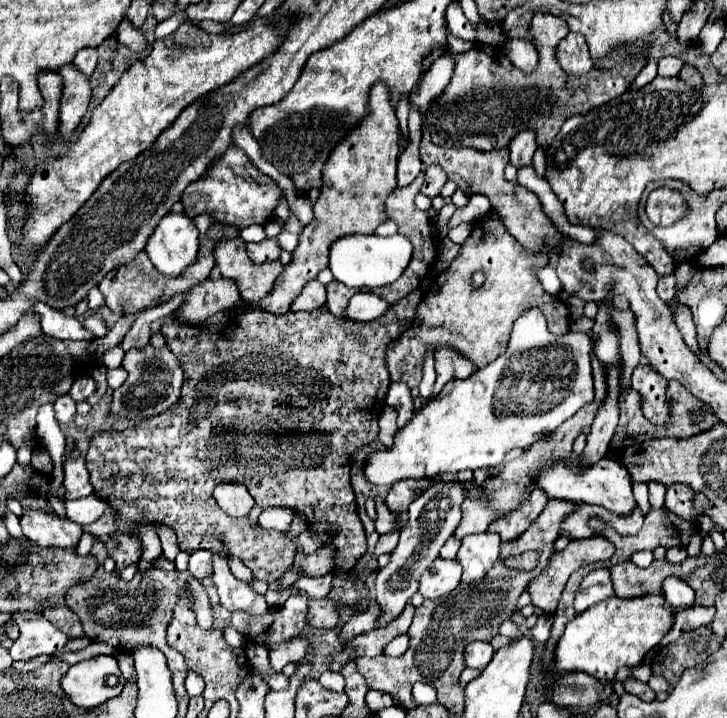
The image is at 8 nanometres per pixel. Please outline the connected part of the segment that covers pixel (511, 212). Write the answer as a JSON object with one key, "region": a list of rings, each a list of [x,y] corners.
{"region":[[[423,129],[423,139],[421,139],[421,161],[425,165],[441,165],[447,171],[449,181],[457,183],[457,187],[465,193],[465,195],[473,195],[473,193],[483,193],[493,209],[501,215],[503,223],[509,227],[509,233],[521,243],[525,245],[529,251],[539,251],[539,247],[543,243],[549,243],[549,249],[559,249],[563,243],[563,235],[553,229],[551,221],[545,217],[541,203],[537,199],[535,193],[531,193],[529,189],[521,187],[519,183],[507,181],[505,179],[505,167],[509,165],[509,147],[503,149],[491,149],[491,151],[479,151],[473,147],[463,147],[463,149],[443,149],[431,143],[431,137],[427,133],[427,129]]]}

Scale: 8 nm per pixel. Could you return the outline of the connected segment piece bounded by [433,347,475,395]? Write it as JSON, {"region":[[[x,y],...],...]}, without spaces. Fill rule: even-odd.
{"region":[[[439,347],[435,351],[435,371],[437,371],[437,381],[435,381],[433,395],[437,395],[447,381],[469,377],[469,373],[473,373],[475,367],[467,357],[463,357],[455,349]]]}

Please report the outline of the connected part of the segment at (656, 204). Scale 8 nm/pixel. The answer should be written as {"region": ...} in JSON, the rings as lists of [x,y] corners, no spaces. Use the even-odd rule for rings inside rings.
{"region":[[[659,187],[659,189],[651,191],[647,205],[645,205],[645,213],[655,225],[669,227],[675,221],[683,219],[689,213],[689,207],[687,207],[681,191]]]}

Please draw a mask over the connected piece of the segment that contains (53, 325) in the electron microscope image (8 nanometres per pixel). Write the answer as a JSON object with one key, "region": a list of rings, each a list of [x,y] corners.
{"region":[[[37,301],[33,311],[41,315],[41,329],[55,339],[93,339],[93,333],[85,331],[79,319],[65,317],[61,311],[51,309],[45,303]]]}

